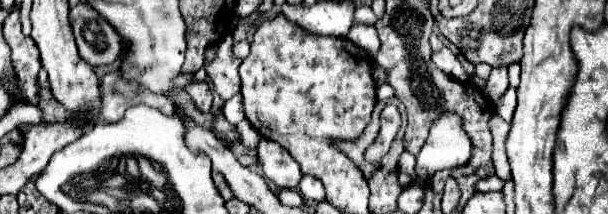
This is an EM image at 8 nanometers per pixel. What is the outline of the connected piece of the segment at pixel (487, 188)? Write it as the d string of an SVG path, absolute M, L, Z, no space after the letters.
M497 175L481 179L475 183L477 193L491 193L491 191L501 191L501 189L503 189L503 181Z

